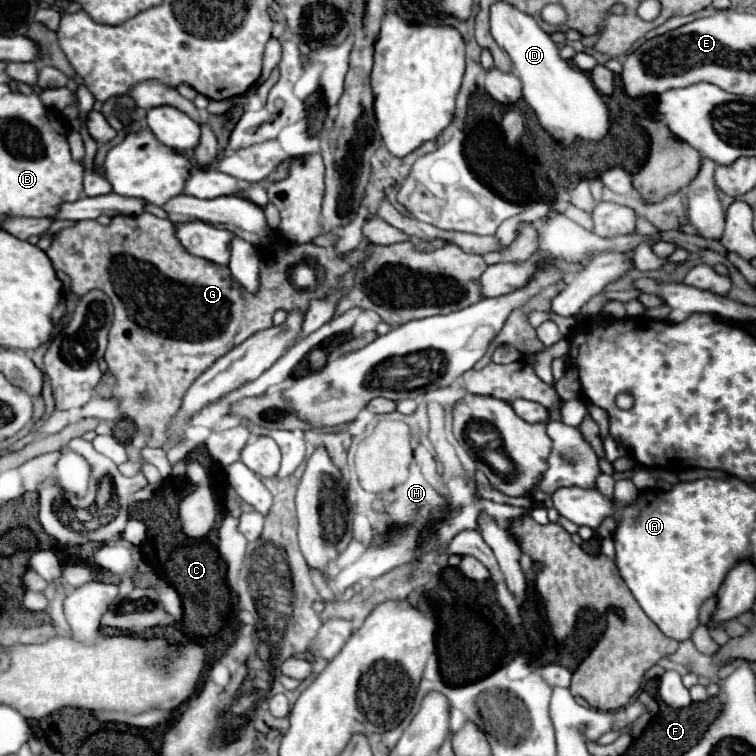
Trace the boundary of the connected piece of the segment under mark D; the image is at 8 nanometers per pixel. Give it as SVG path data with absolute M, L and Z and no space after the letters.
M505 1L493 3L489 13L491 35L495 43L511 57L523 83L523 99L535 111L543 129L547 129L563 145L569 145L575 139L599 141L609 131L609 113L591 79L581 69L575 69L561 59L557 45L527 13L513 9L513 5Z

